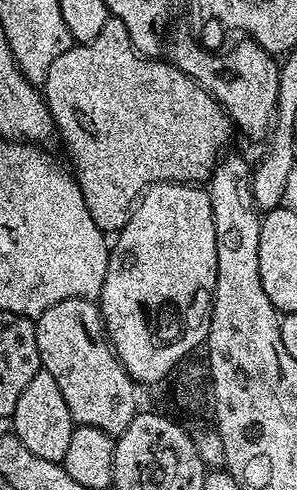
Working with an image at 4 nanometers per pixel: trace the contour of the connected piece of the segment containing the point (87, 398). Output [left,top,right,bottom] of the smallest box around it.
[34,299,137,437]

